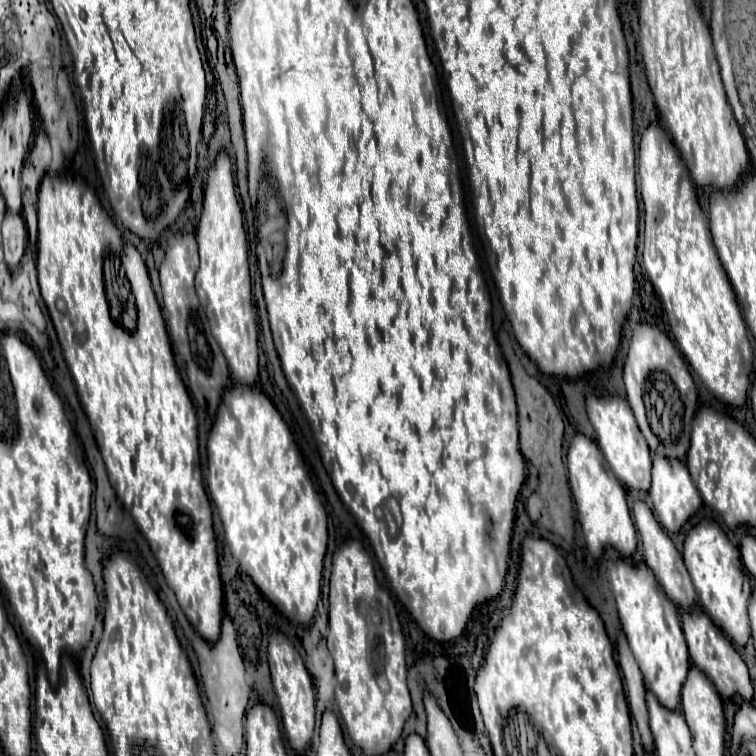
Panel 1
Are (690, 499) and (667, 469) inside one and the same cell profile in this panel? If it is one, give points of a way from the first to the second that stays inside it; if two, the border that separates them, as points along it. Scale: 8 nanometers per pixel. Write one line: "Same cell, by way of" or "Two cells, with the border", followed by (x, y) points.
Same cell, by way of (678, 497), (669, 481)

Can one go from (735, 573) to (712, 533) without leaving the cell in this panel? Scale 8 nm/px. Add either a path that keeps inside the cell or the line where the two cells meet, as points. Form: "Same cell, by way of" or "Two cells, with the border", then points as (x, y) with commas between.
Same cell, by way of (720, 535)

